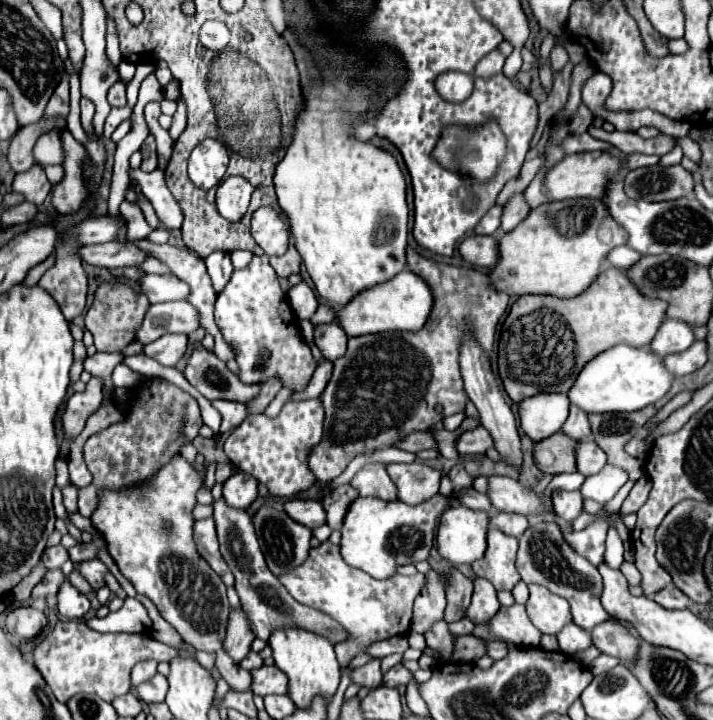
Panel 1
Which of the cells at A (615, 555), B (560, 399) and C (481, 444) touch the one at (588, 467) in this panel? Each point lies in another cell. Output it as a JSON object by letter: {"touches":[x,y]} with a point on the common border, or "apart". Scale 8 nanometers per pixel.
{"A":"apart","B":"apart","C":"apart"}

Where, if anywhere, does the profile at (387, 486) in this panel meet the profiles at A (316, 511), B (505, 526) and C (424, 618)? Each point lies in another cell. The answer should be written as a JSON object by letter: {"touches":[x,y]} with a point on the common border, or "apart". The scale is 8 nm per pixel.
{"A":"apart","B":"apart","C":"apart"}

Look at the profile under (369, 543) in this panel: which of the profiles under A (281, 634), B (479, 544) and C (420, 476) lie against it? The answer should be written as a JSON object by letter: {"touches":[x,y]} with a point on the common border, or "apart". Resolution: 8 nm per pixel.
{"A":"apart","B":{"touches":[446,510]},"C":{"touches":[416,503]}}

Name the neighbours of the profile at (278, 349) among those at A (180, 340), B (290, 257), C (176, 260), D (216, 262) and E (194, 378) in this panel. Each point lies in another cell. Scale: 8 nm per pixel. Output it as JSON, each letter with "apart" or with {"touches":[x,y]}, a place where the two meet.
{"A":"apart","B":{"touches":[273,268]},"C":{"touches":[219,328]},"D":{"touches":[227,281]},"E":{"touches":[246,382]}}

